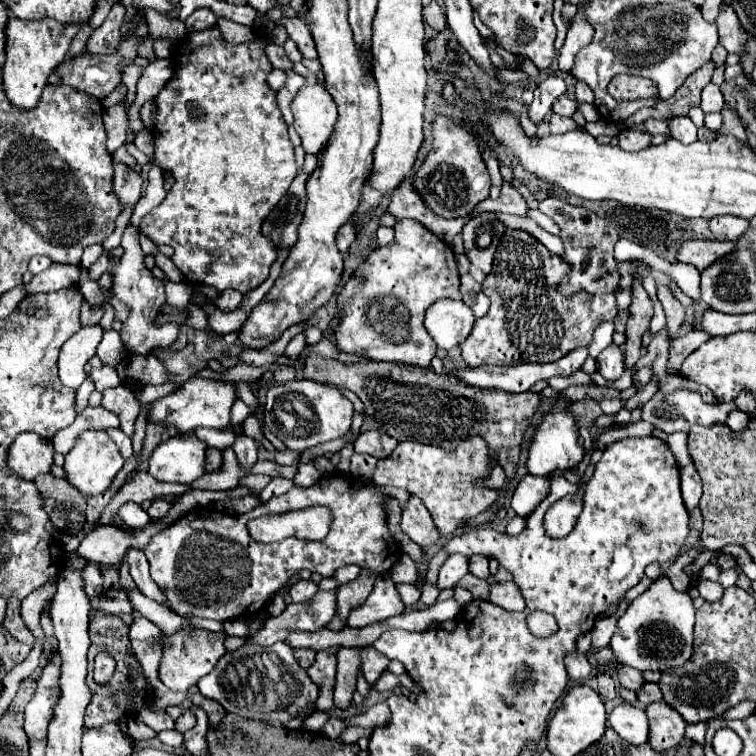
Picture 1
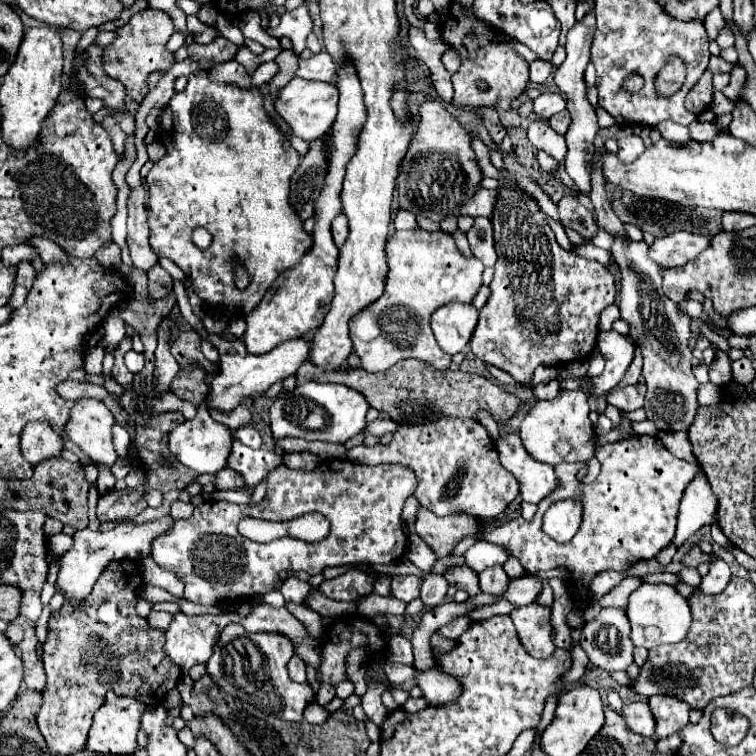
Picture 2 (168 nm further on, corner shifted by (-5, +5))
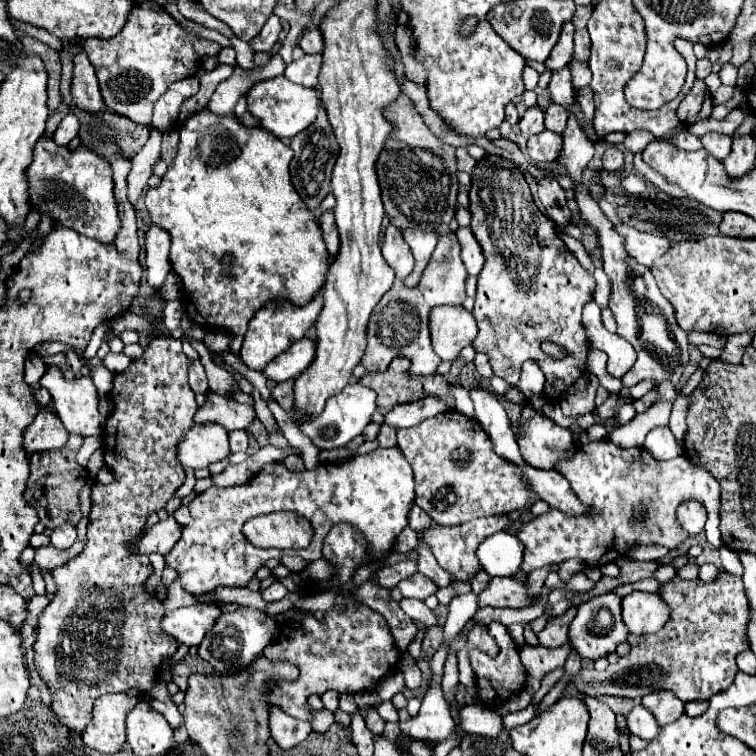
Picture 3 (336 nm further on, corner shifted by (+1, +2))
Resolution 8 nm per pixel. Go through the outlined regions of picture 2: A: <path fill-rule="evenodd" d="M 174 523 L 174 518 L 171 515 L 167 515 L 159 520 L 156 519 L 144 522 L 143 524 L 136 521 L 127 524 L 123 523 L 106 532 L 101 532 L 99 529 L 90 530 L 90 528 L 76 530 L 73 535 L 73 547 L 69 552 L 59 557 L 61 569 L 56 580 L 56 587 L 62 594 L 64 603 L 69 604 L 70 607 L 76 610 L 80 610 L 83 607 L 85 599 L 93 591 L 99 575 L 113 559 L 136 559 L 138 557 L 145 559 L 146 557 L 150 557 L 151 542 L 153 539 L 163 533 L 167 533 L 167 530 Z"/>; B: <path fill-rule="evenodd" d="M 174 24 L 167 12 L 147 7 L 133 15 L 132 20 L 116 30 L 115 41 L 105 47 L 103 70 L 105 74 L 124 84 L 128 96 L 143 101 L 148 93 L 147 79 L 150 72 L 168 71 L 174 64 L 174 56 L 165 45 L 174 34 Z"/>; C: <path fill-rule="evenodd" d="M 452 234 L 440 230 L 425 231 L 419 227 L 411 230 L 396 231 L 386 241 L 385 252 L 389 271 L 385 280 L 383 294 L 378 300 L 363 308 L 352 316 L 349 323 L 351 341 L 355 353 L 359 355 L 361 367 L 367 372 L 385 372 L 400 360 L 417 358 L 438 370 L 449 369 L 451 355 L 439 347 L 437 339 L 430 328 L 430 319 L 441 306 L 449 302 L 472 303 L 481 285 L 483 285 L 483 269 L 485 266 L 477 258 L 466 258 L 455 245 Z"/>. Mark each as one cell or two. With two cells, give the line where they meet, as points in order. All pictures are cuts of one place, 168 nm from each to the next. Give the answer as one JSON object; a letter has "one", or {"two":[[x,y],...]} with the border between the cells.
{"A":"one","B":"one","C":"one"}

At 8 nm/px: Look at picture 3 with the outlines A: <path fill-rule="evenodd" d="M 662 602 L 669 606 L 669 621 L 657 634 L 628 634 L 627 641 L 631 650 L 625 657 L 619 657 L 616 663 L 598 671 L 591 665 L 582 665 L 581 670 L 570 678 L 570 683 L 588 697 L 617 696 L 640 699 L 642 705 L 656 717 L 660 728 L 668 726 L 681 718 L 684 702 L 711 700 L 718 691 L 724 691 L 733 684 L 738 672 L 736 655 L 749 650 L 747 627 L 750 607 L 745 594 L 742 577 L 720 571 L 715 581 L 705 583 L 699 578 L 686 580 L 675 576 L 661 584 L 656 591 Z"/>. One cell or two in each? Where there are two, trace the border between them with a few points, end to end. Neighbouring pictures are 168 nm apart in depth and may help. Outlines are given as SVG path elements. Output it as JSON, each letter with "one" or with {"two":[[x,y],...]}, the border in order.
{"A":{"two":[[641,700],[648,692],[667,689],[684,701]]}}

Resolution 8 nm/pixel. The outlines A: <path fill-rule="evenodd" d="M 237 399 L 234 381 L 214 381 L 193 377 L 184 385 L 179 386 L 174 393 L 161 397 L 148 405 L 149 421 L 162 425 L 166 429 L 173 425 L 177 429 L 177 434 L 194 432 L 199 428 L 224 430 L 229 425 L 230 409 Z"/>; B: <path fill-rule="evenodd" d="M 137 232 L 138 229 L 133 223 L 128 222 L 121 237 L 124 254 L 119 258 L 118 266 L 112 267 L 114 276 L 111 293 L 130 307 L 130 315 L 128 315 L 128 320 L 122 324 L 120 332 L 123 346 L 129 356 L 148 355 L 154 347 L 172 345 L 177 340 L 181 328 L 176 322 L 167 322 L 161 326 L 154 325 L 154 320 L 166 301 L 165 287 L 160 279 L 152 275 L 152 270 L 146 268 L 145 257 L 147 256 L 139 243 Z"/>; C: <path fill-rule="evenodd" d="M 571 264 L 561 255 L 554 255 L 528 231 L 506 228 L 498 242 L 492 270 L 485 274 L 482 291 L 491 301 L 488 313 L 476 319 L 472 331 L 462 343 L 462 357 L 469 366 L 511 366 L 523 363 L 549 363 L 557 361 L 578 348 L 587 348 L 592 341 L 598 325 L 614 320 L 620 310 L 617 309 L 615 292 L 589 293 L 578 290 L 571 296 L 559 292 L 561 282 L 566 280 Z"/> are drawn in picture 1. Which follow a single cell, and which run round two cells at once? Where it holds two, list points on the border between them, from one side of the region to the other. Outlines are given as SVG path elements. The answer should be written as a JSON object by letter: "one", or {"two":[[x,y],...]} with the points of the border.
{"A":"one","B":"one","C":"one"}

